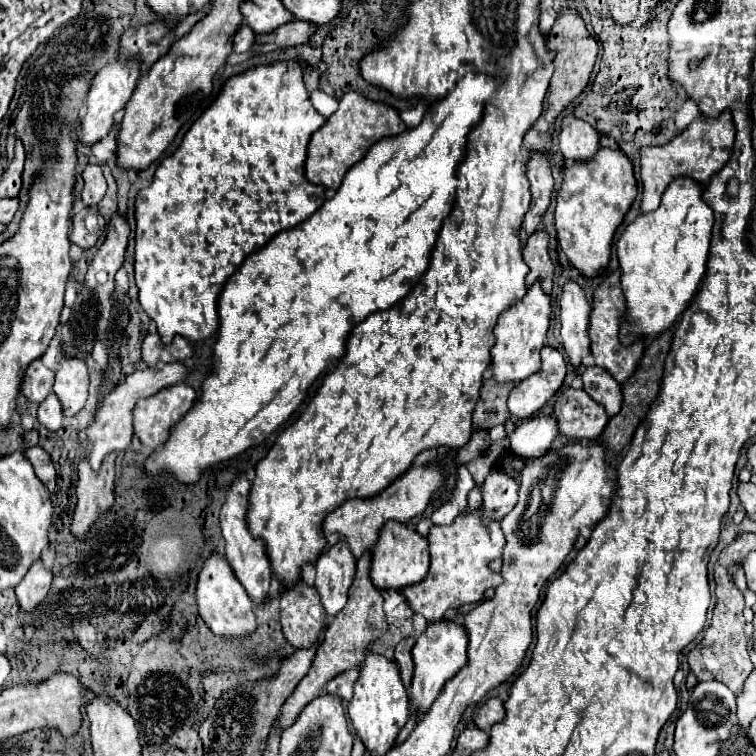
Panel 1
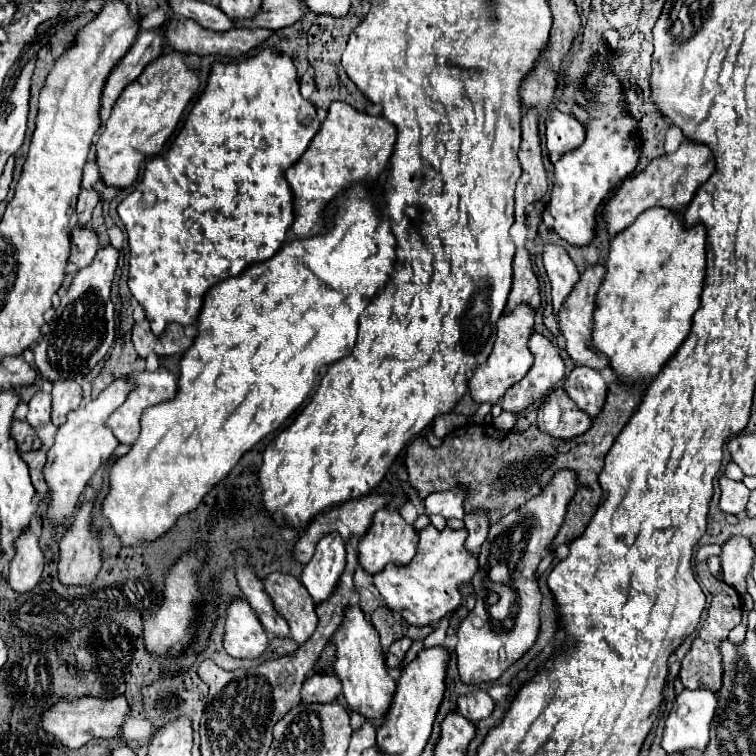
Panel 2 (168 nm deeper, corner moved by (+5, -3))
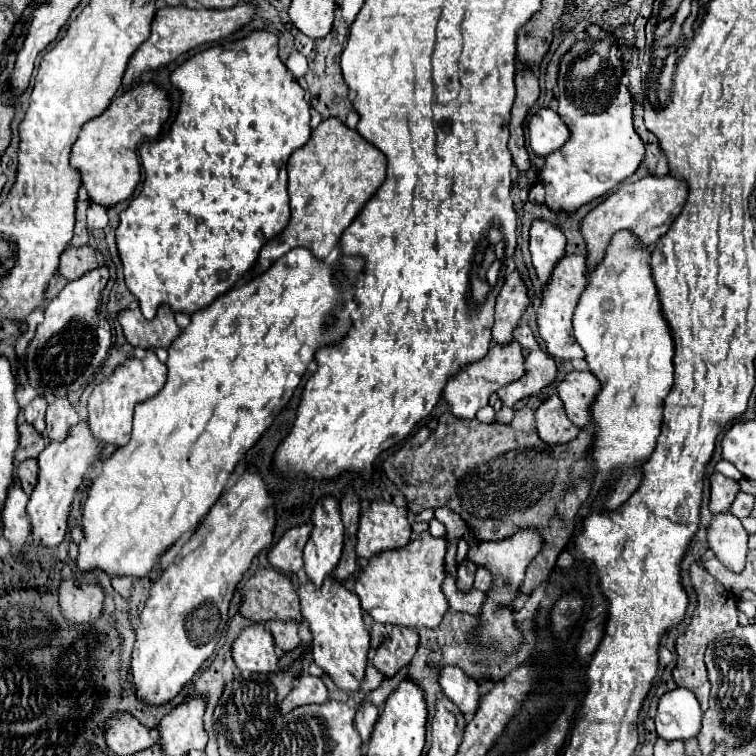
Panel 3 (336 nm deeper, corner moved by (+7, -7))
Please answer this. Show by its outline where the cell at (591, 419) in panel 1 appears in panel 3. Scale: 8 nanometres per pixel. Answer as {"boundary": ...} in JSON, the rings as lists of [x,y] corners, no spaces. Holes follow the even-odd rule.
{"boundary":[[[550,395],[536,409],[536,429],[540,439],[548,445],[562,445],[578,435],[578,427],[568,421],[558,395]]]}

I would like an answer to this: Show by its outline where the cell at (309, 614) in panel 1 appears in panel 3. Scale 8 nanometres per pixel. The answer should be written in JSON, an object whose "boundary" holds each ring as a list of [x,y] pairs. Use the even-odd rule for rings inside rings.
{"boundary":[[[258,569],[242,587],[238,613],[252,621],[300,621],[300,599],[292,581],[276,569]]]}

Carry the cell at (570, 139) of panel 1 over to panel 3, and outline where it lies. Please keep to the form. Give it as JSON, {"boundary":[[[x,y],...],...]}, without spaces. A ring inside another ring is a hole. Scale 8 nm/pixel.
{"boundary":[[[540,109],[528,121],[528,141],[536,155],[544,157],[562,147],[570,137],[566,123],[552,109]]]}

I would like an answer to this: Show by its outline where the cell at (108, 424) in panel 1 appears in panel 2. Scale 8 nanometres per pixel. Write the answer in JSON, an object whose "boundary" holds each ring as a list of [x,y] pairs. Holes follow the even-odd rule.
{"boundary":[[[120,377],[112,385],[108,385],[96,401],[90,401],[88,405],[72,411],[66,419],[66,423],[58,429],[54,437],[54,445],[48,449],[48,461],[44,467],[44,477],[50,487],[50,507],[48,507],[48,521],[54,525],[62,525],[74,511],[80,493],[84,491],[88,479],[98,471],[100,465],[104,465],[114,449],[120,445],[118,439],[114,439],[112,429],[108,429],[106,421],[124,401],[126,395],[136,387],[136,383],[130,377]]]}

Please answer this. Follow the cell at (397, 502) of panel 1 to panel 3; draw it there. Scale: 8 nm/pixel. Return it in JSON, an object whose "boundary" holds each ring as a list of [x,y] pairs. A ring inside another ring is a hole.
{"boundary":[[[304,523],[300,527],[288,529],[268,553],[268,561],[272,563],[272,567],[284,573],[298,573],[304,567],[302,549],[310,537],[310,531],[312,531],[312,523]]]}

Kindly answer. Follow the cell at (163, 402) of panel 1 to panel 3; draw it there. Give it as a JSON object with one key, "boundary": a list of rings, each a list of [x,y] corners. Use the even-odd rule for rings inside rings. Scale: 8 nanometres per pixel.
{"boundary":[[[146,349],[144,359],[130,357],[128,361],[120,363],[112,375],[108,375],[100,385],[94,387],[88,399],[88,425],[100,443],[110,443],[116,447],[126,445],[132,431],[132,411],[136,403],[154,397],[166,383],[166,365],[158,361],[154,349]]]}

